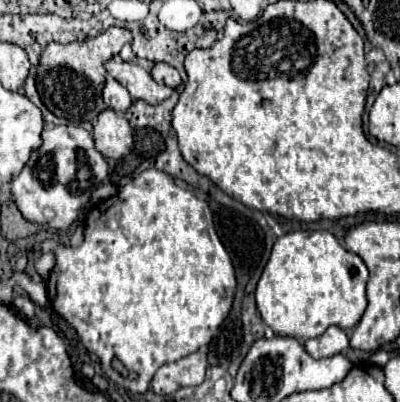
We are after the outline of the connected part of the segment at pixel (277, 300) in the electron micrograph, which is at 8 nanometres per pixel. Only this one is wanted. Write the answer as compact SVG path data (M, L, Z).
M295 231L279 237L271 249L271 257L263 269L263 275L257 283L257 309L263 321L275 331L275 335L289 335L297 339L311 339L325 333L329 325L341 329L355 327L367 307L365 285L369 271L361 257L345 251L339 241L329 231Z

